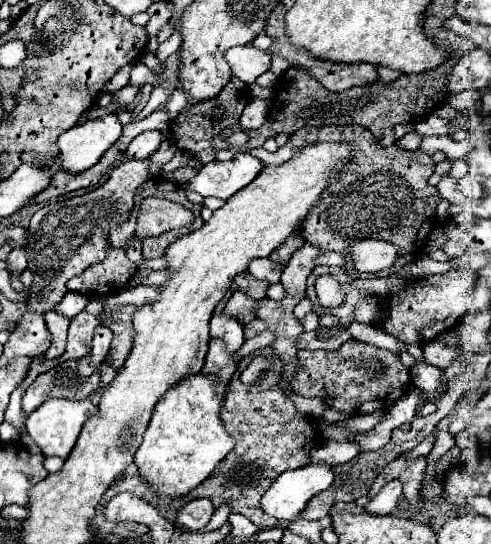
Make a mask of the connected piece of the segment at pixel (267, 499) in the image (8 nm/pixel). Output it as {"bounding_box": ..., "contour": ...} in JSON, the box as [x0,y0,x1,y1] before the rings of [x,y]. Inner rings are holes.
{"bounding_box":[261,463,333,521],"contour":[[[325,463],[283,471],[261,497],[261,509],[279,519],[293,521],[307,501],[333,483],[333,469]]]}

